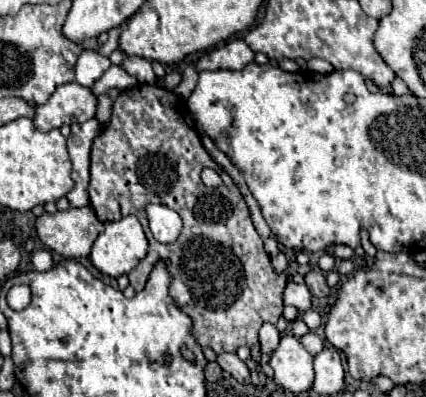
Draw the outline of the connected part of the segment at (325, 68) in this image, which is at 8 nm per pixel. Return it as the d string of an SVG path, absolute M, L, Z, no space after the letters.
M311 58L311 60L307 62L307 70L309 70L309 72L317 72L317 74L327 74L327 72L333 70L333 66L331 66L329 62L325 62L325 60Z

